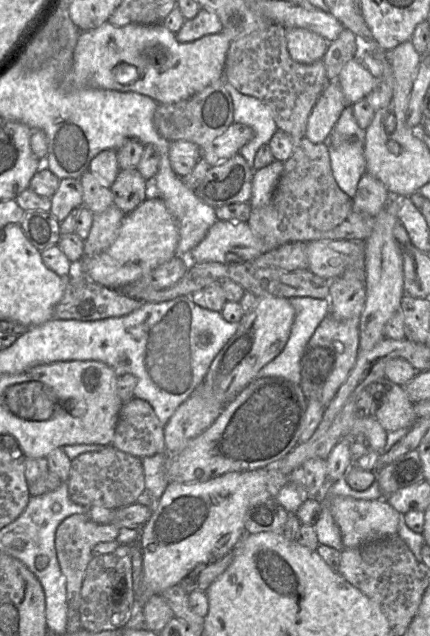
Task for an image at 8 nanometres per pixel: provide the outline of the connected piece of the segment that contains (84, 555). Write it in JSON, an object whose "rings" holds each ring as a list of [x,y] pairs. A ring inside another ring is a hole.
{"rings":[[[73,514],[65,518],[57,527],[55,533],[55,548],[57,553],[57,559],[61,572],[66,578],[66,596],[68,605],[68,617],[69,612],[79,612],[81,588],[84,580],[84,575],[90,560],[93,558],[92,548],[99,542],[109,542],[117,539],[119,528],[112,523],[110,524],[98,524],[94,522],[88,514]]]}

